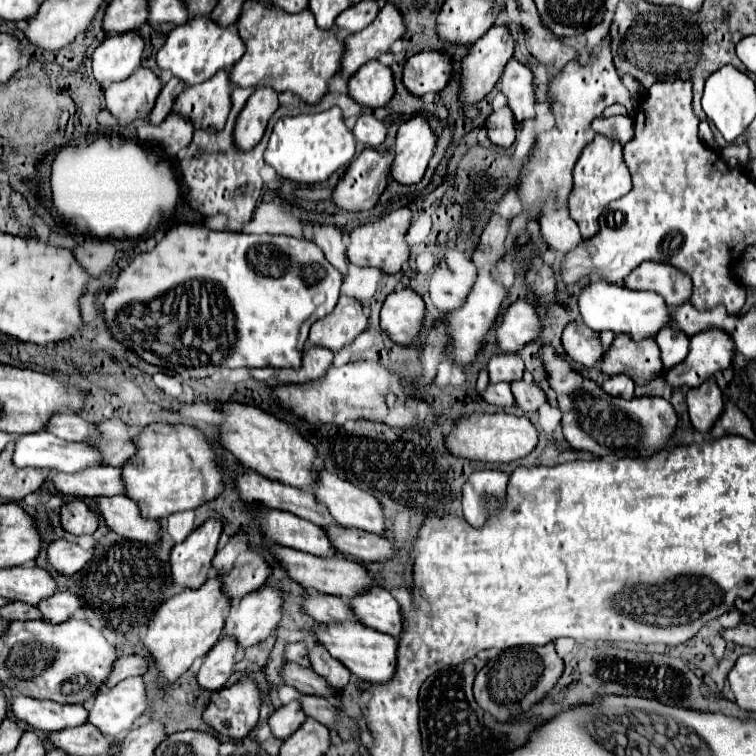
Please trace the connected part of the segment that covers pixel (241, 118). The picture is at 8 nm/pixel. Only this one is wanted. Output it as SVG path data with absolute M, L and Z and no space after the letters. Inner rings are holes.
M256 89L238 115L234 127L234 145L238 149L252 149L262 139L268 119L278 109L278 93L274 89Z

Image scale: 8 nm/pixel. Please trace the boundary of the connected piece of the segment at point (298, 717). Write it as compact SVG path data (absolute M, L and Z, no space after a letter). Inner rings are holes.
M290 701L288 705L282 705L274 711L274 715L268 719L268 725L276 739L286 739L304 723L304 719L306 715L300 713L300 703Z

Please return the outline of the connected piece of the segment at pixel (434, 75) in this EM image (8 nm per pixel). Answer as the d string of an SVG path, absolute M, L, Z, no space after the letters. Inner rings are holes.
M424 51L412 55L404 63L402 83L412 95L426 95L426 93L440 93L444 85L452 77L450 57L438 51Z

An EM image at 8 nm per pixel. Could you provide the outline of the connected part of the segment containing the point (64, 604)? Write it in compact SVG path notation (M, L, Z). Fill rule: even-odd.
M56 591L54 595L42 599L36 607L40 609L44 621L48 621L52 625L58 625L58 623L66 621L74 611L80 609L80 599L74 593Z

